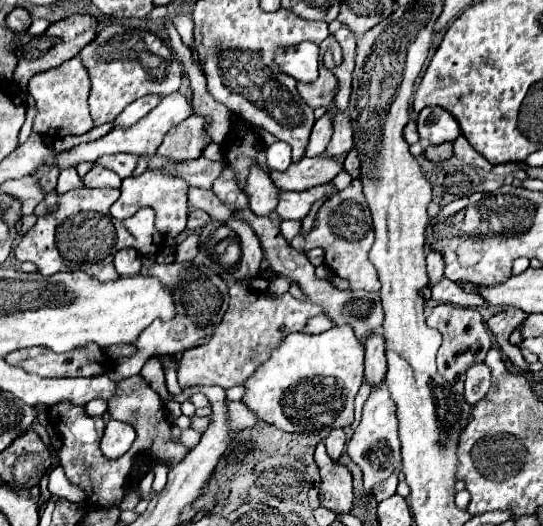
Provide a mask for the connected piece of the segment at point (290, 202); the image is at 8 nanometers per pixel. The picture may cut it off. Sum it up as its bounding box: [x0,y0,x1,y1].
[277,182,337,220]

